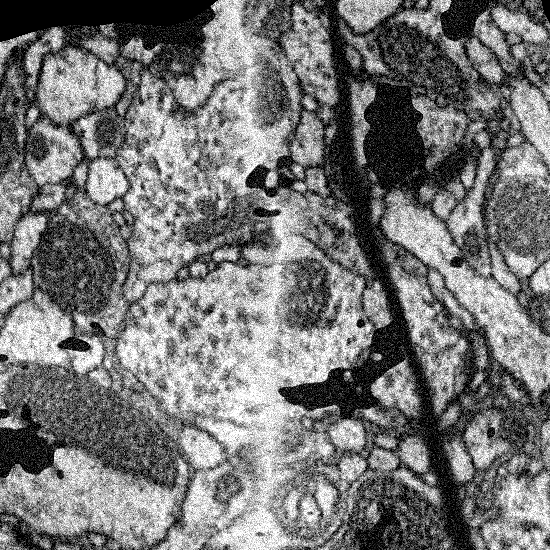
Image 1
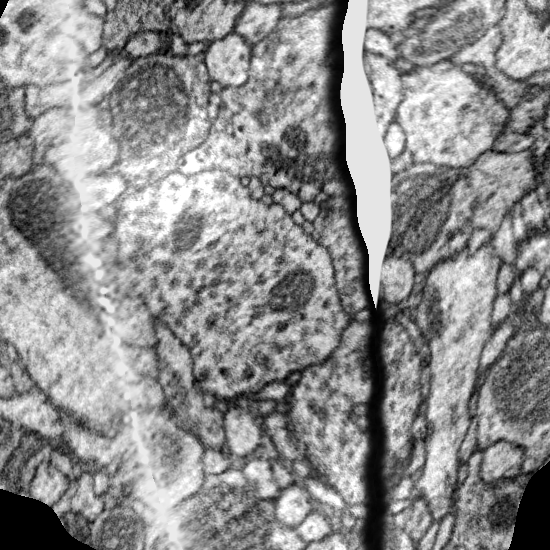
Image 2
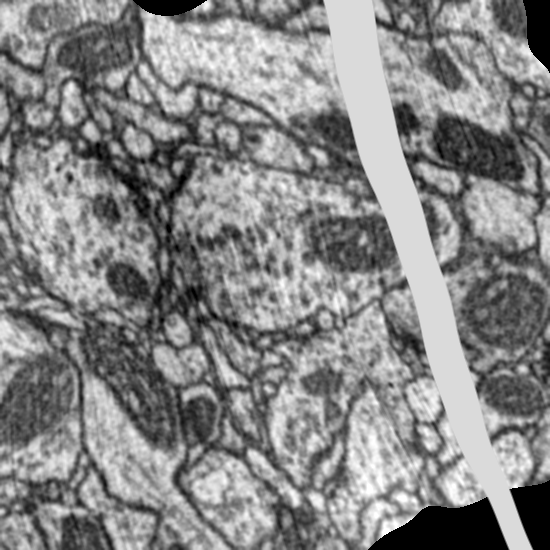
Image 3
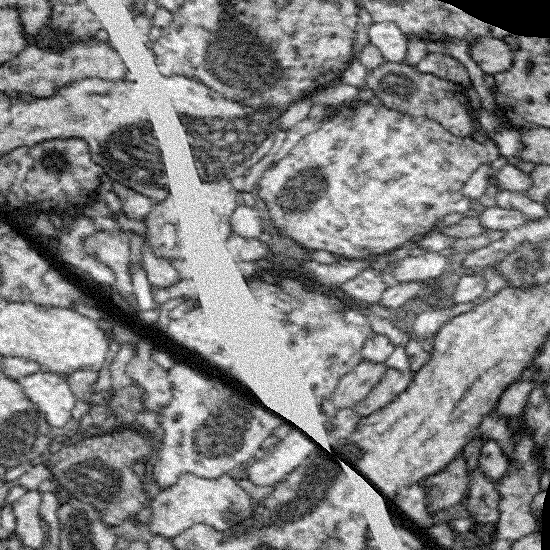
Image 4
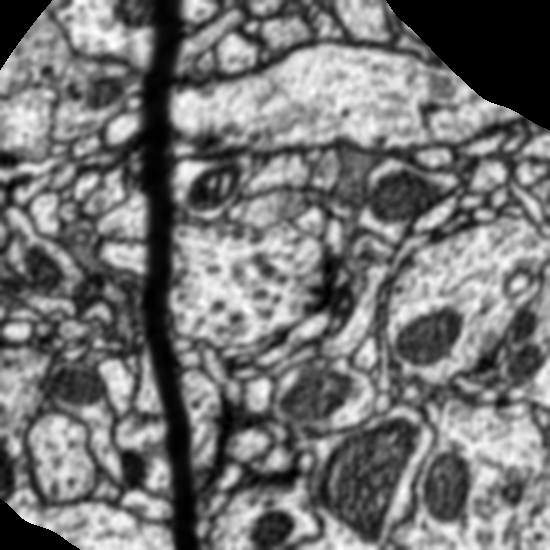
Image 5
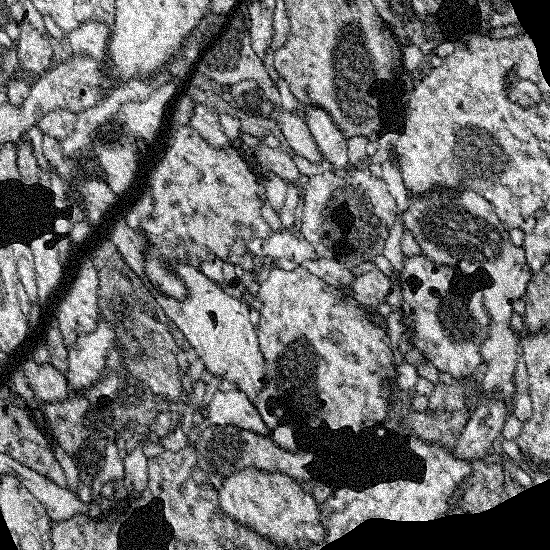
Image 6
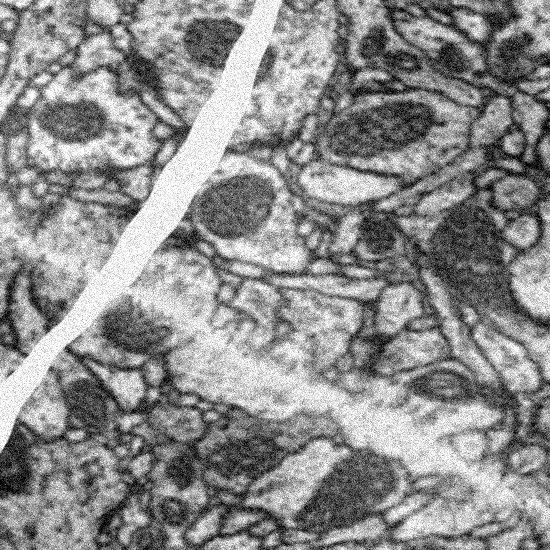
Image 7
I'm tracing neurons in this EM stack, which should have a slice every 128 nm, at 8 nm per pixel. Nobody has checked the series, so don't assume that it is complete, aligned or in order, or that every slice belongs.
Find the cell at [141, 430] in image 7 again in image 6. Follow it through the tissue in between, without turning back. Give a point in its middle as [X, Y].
[122, 297]

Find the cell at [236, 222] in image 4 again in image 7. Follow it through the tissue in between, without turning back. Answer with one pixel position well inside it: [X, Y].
[325, 183]

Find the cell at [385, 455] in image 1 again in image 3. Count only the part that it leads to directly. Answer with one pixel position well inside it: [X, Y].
[102, 115]

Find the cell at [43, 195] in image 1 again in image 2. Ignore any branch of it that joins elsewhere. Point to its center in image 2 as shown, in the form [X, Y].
[146, 43]

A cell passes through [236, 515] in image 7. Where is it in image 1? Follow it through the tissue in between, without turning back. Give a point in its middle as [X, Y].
[67, 460]

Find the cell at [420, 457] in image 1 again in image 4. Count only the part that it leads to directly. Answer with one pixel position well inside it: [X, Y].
[492, 218]

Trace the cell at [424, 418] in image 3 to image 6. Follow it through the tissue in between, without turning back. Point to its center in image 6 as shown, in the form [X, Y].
[232, 407]

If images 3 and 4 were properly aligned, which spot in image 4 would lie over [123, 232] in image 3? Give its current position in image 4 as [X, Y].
[336, 226]

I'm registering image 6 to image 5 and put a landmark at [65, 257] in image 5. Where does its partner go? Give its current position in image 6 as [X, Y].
[86, 395]

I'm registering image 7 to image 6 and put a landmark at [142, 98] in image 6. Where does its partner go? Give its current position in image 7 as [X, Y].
[465, 358]

